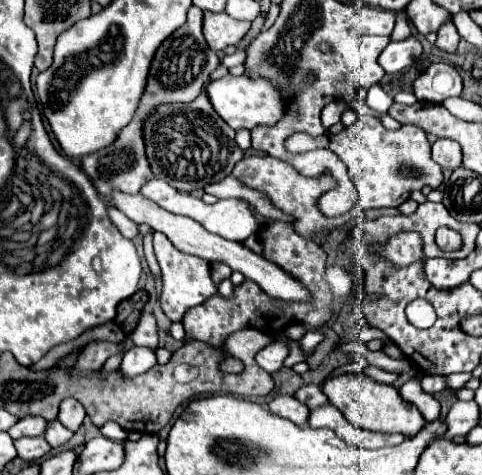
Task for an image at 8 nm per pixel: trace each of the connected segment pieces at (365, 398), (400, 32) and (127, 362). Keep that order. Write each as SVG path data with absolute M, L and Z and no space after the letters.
M340 375L326 379L322 383L322 391L328 397L328 401L342 411L342 415L352 421L358 427L364 427L368 431L376 433L400 433L404 437L414 437L422 431L426 421L422 419L420 411L416 411L416 405L406 403L398 389L386 383L378 383L366 375Z
M406 8L396 18L396 27L390 35L390 41L402 41L402 39L408 39L410 37L410 25L408 25L408 15Z
M132 347L130 351L124 353L122 357L122 365L118 367L120 375L124 375L126 379L130 377L136 377L144 371L148 371L150 367L156 365L156 355L152 349L146 349L146 347Z

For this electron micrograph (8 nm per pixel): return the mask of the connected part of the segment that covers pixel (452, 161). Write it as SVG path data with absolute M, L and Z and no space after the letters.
M438 139L432 145L432 159L444 169L444 171L454 171L460 167L462 163L462 155L460 155L460 145L452 143L448 139Z

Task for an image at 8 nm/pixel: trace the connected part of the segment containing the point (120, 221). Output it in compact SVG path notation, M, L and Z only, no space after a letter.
M107 207L108 217L114 225L116 225L117 229L122 233L122 235L128 239L132 239L132 237L136 237L139 235L138 226L131 221L130 219L124 217L124 214L119 214L119 210L115 207Z

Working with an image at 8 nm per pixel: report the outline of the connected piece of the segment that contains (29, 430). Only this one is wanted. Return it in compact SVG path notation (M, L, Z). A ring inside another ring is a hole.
M24 417L8 433L10 433L12 439L40 437L40 435L44 435L46 427L48 427L48 421L46 419L40 419L40 417Z

